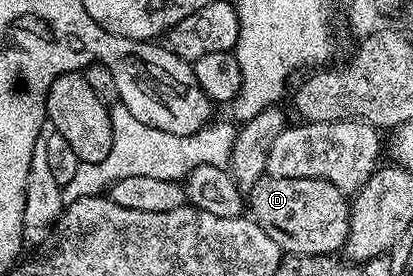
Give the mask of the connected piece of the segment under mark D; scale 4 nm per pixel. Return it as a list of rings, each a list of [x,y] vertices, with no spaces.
[[[264,175],[246,192],[246,208],[256,225],[280,247],[281,253],[293,256],[331,256],[339,253],[348,240],[350,230],[350,200],[345,193],[325,180],[315,181],[316,200],[312,200],[313,185],[307,180]]]

